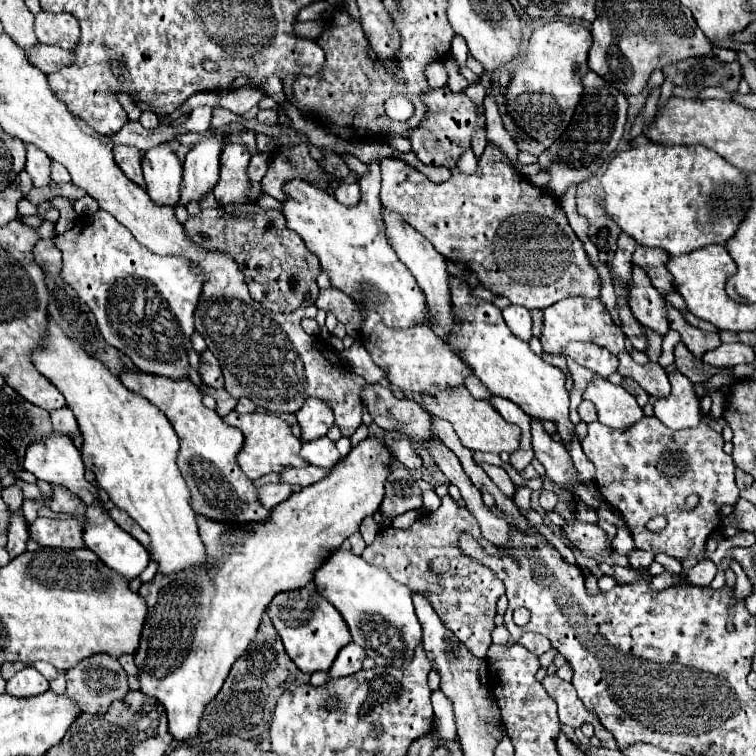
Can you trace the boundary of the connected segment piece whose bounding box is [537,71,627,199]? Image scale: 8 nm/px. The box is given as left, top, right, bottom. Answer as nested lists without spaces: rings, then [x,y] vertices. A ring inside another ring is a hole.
[[[587,71],[583,77],[583,97],[575,109],[575,115],[567,127],[567,131],[557,139],[547,151],[539,155],[539,167],[541,171],[549,173],[549,185],[547,189],[557,199],[565,195],[569,187],[577,187],[585,183],[589,177],[593,177],[599,167],[605,163],[607,157],[613,155],[617,149],[623,129],[627,123],[627,95],[609,85],[603,77],[599,77],[593,71]]]

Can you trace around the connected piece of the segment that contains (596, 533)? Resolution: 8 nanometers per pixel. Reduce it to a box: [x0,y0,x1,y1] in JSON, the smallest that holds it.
[561,519,613,555]

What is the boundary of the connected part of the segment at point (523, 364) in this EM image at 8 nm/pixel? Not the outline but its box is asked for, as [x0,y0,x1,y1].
[449,277,577,445]

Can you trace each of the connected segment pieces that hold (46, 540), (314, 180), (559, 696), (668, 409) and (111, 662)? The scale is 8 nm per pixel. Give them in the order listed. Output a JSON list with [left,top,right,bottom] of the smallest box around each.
[[29,517,87,549],[261,141,329,201],[541,675,607,747],[653,371,699,429],[65,653,129,713]]

